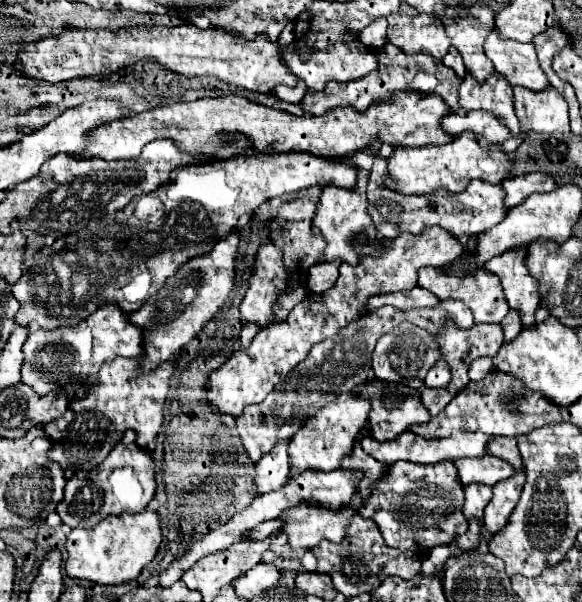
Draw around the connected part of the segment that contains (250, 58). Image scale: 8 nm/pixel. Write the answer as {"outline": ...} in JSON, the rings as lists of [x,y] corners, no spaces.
{"outline":[[[176,26],[176,28],[122,28],[118,32],[112,30],[64,30],[60,38],[44,38],[34,44],[26,44],[20,54],[16,66],[22,68],[28,76],[44,78],[50,82],[70,80],[78,76],[106,76],[108,72],[116,72],[118,68],[132,66],[136,60],[154,60],[184,74],[192,76],[214,76],[228,84],[236,84],[248,90],[272,92],[278,84],[294,86],[296,76],[290,74],[278,56],[278,46],[266,36],[260,36],[248,42],[242,36],[230,34],[224,28],[208,28],[202,30],[198,26]]]}

